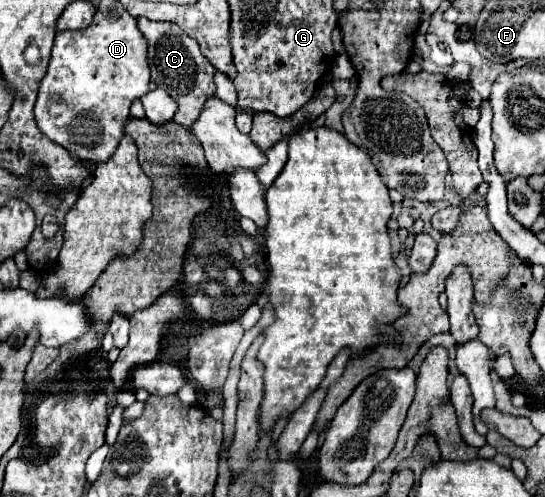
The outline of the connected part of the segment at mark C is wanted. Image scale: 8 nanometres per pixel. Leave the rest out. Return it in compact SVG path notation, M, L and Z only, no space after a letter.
M137 18L137 26L147 38L147 62L155 88L163 88L173 96L173 100L177 102L177 112L173 120L183 128L189 128L199 116L205 100L215 94L215 68L211 66L211 62L207 62L207 58L203 58L199 44L191 40L189 34L183 34L179 26L171 22L155 22L149 18Z

